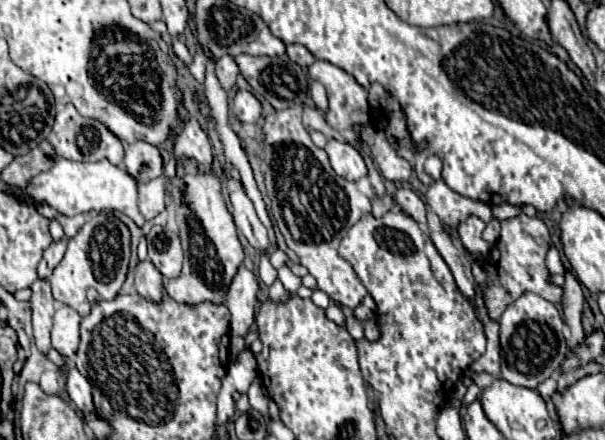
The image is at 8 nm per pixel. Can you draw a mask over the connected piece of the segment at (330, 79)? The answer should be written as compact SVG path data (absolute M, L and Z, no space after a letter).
M315 60L309 68L309 76L327 88L329 112L325 118L335 130L347 130L353 128L353 124L375 124L375 112L367 102L367 90L361 88L351 74L331 62Z

